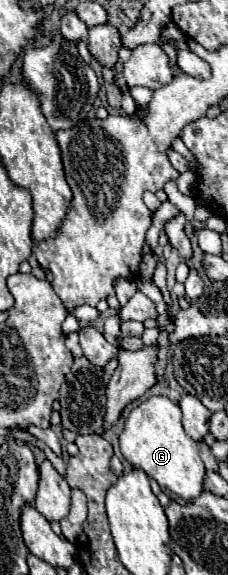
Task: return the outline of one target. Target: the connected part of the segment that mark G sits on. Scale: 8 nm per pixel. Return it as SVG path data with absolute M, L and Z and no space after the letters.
M152 396L130 412L124 432L120 434L120 452L134 468L140 468L150 478L154 478L172 502L186 506L204 490L202 482L206 468L194 440L204 440L210 428L210 416L212 412L196 396L182 396L180 406L164 396Z

